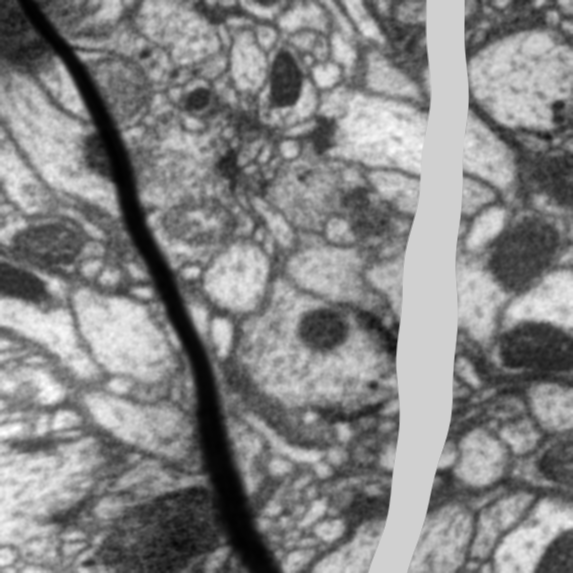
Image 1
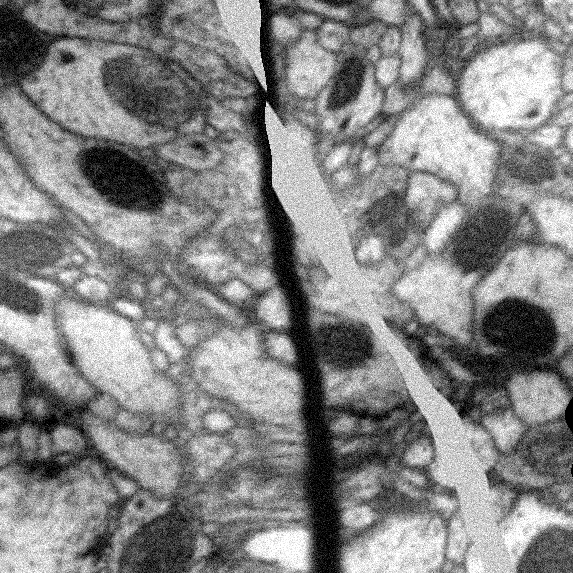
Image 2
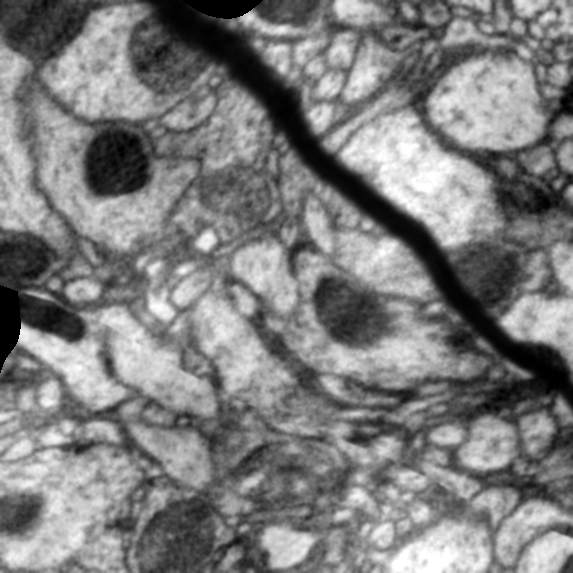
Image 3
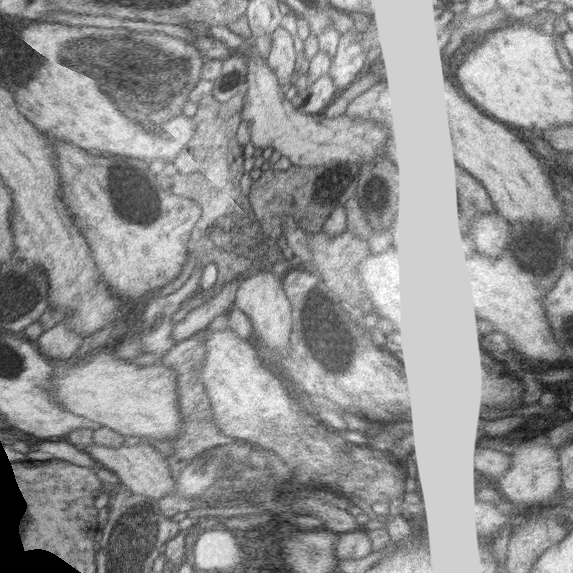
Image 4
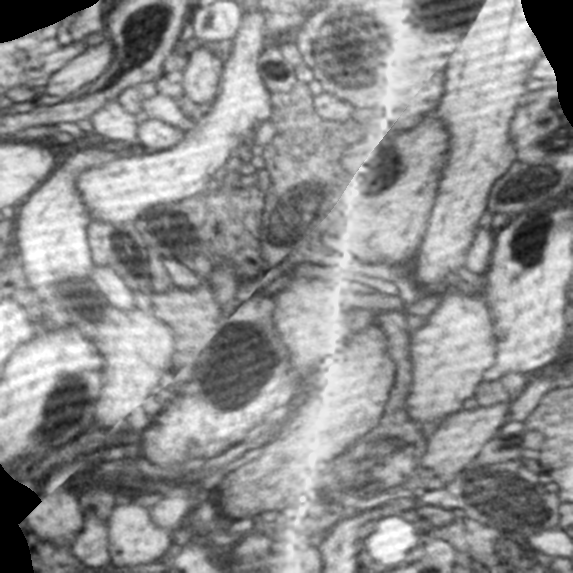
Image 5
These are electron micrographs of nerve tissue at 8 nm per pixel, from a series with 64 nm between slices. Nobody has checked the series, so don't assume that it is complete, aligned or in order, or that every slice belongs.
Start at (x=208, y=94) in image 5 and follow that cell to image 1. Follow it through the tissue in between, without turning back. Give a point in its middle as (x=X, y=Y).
(x=249, y=65)

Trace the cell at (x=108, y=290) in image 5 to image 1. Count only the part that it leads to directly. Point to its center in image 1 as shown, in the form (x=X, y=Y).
(x=484, y=230)

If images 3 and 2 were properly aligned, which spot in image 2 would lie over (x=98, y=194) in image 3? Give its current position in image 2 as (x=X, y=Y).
(x=117, y=206)

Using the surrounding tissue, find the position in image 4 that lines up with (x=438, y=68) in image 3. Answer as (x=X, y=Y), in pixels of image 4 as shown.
(x=462, y=39)

